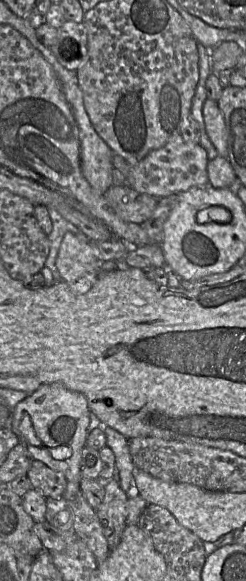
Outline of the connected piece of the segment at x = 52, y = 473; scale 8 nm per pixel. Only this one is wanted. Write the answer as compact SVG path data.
M33 460L27 477L33 488L45 498L63 497L68 482L63 473L51 469L39 460Z

